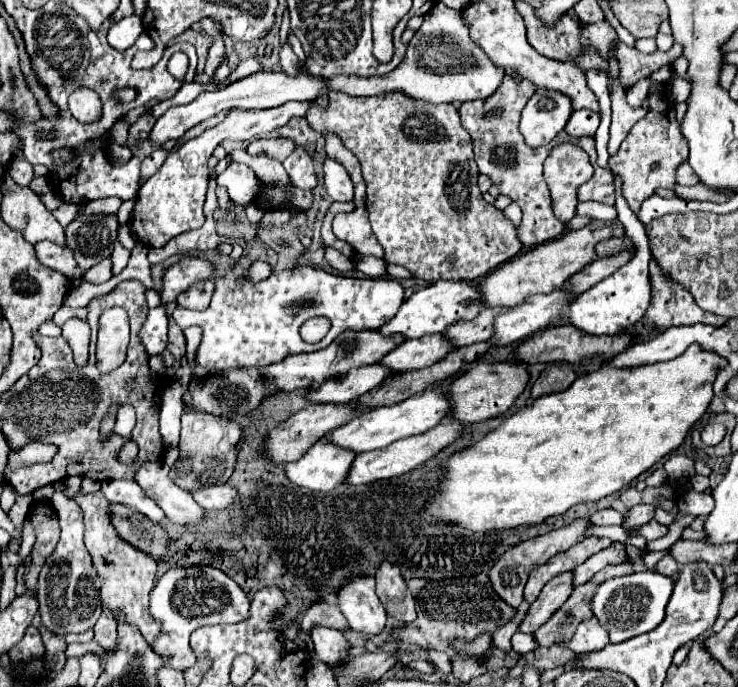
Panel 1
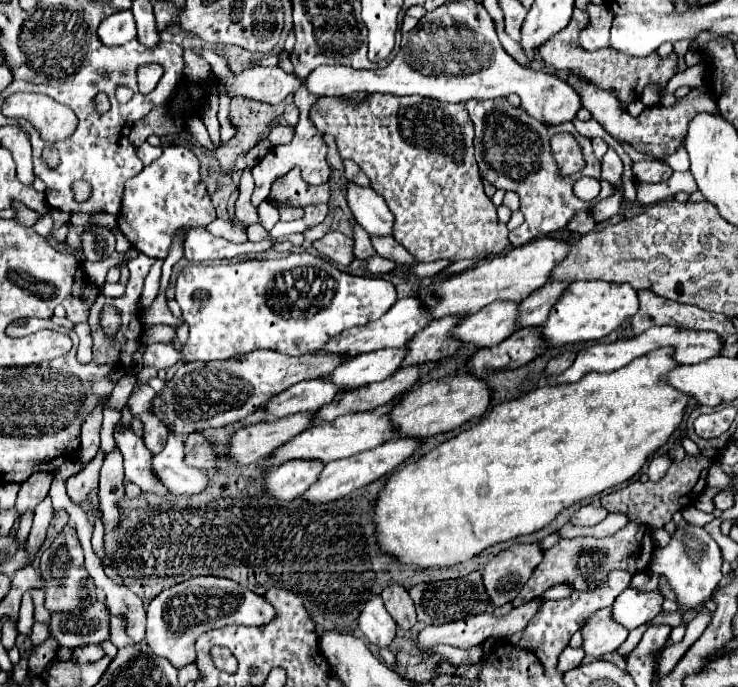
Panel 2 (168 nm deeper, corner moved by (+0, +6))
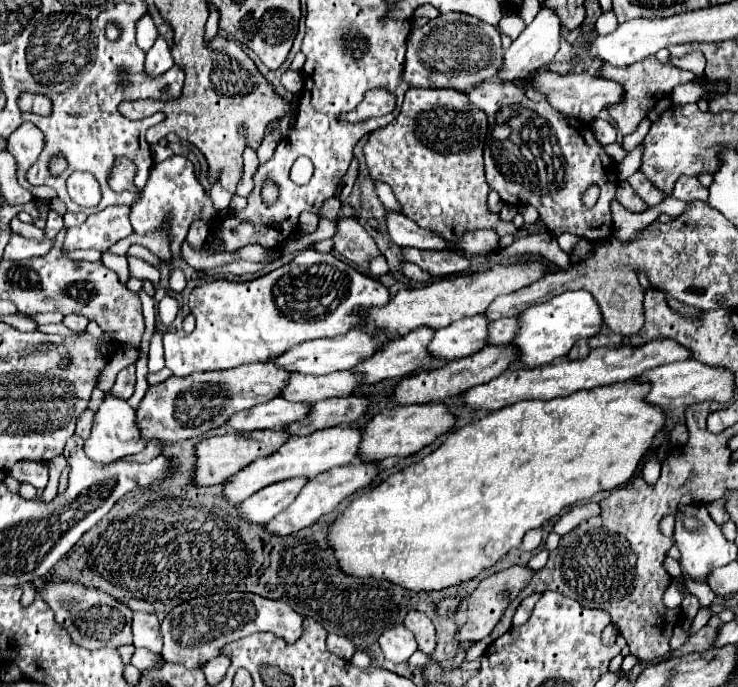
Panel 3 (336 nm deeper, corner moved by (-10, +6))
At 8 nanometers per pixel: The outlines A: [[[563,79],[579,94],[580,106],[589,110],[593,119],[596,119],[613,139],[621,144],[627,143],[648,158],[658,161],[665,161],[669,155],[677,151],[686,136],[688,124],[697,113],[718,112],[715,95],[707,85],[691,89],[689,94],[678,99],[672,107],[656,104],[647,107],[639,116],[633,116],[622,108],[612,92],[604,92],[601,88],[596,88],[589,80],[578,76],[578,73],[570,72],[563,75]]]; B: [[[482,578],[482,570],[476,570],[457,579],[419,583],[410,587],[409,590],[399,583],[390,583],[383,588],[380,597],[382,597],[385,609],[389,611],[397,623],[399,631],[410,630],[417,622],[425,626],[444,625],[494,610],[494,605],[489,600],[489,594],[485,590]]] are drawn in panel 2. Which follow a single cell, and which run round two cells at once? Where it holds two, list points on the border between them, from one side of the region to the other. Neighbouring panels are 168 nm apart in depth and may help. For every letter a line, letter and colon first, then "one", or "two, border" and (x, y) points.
A: one
B: two, border (408, 590), (409, 596), (413, 601), (417, 621)

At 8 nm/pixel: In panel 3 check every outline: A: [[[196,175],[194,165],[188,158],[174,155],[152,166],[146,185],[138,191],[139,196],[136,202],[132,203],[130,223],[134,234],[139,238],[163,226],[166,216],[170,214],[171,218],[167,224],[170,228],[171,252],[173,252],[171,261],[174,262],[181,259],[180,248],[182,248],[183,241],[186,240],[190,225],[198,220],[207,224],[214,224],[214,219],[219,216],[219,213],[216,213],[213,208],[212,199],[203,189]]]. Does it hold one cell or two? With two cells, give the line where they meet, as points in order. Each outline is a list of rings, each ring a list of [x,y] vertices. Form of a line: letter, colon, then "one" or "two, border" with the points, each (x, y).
A: one

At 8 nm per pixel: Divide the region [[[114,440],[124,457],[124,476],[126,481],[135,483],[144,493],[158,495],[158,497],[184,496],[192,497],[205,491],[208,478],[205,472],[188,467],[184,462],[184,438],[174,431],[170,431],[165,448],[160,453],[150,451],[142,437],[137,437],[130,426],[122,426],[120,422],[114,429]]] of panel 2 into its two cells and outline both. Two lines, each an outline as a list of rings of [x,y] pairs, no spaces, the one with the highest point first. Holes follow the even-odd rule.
[[[120,422],[114,429],[114,440],[124,457],[124,476],[126,481],[135,483],[144,493],[168,497],[171,495],[166,485],[158,480],[154,473],[152,460],[154,453],[150,451],[142,437],[137,437],[130,426],[122,426]]]
[[[170,431],[165,448],[154,454],[154,473],[173,496],[192,497],[205,491],[208,478],[205,472],[188,467],[184,462],[184,438]]]

